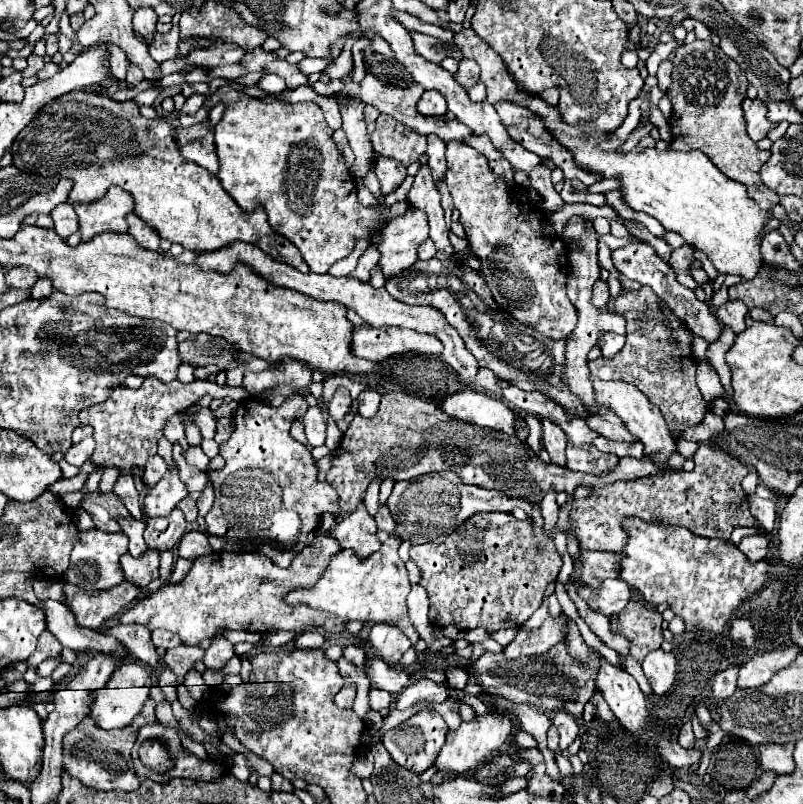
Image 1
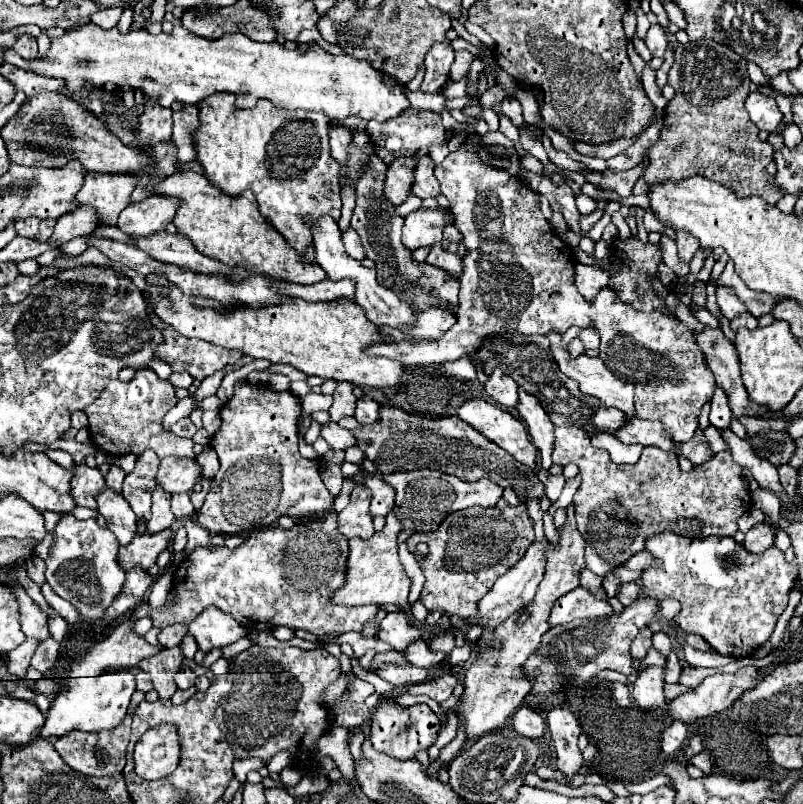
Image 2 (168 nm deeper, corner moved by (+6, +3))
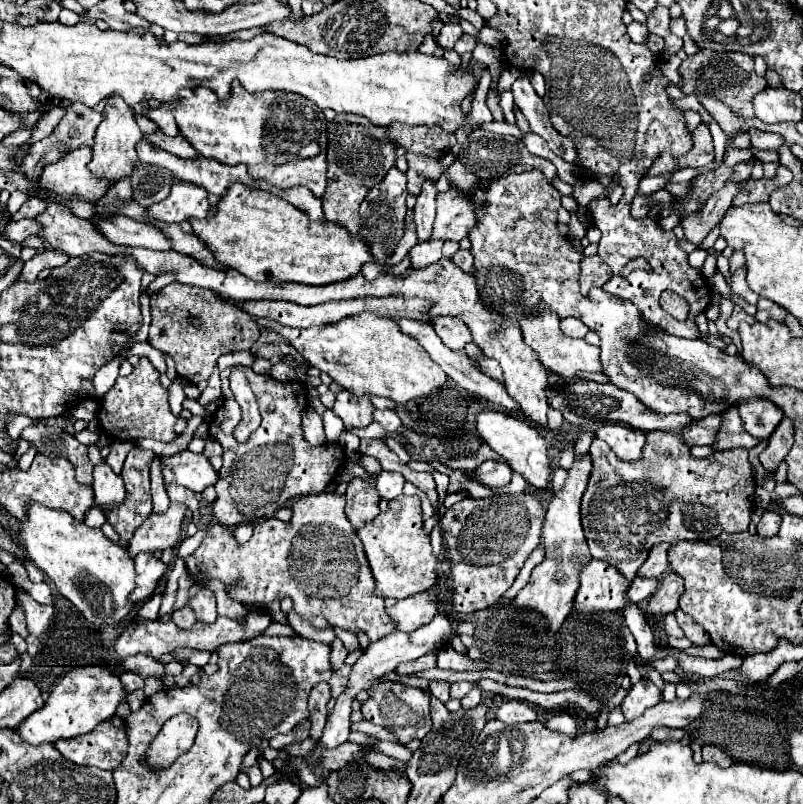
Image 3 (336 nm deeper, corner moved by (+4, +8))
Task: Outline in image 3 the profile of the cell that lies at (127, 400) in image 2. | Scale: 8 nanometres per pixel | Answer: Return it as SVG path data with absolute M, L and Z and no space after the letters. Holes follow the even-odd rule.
M142 357L140 365L134 367L128 377L118 377L114 387L100 399L98 421L102 433L116 441L136 441L140 437L150 437L162 443L172 443L178 433L174 431L176 417L170 411L168 397L168 389L160 385L158 369L146 357Z

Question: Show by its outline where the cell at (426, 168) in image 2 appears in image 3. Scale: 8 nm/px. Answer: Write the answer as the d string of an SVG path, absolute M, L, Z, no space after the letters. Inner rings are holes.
M424 181L422 193L416 197L414 213L416 213L416 225L418 225L418 241L428 241L428 235L432 233L432 223L436 215L436 187L434 181Z

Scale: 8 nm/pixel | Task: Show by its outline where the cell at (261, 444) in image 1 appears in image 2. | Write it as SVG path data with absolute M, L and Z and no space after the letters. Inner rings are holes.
M238 380L234 384L234 396L220 410L222 428L212 436L210 444L220 458L220 470L212 478L210 492L204 506L198 510L198 524L210 534L240 534L252 532L254 528L266 528L276 524L280 516L290 516L294 520L310 518L314 514L322 516L332 510L334 498L320 478L320 462L306 460L298 452L298 418L302 406L300 398L292 392L276 392L268 386L250 384L248 380Z

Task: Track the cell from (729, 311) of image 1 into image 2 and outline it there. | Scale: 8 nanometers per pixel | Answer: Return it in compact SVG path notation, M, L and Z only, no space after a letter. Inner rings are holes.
M718 286L718 290L716 290L716 300L718 300L720 312L722 312L728 320L732 320L732 318L736 318L738 314L744 314L744 312L746 312L744 302L740 302L740 298L734 294L732 288Z

